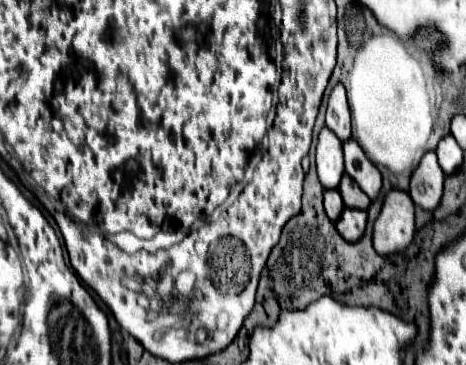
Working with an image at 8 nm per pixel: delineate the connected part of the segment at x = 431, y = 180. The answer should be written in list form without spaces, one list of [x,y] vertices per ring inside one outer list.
[[[426,152],[420,160],[420,166],[410,176],[410,196],[416,206],[424,210],[434,210],[442,198],[444,172],[438,166],[434,152]]]

